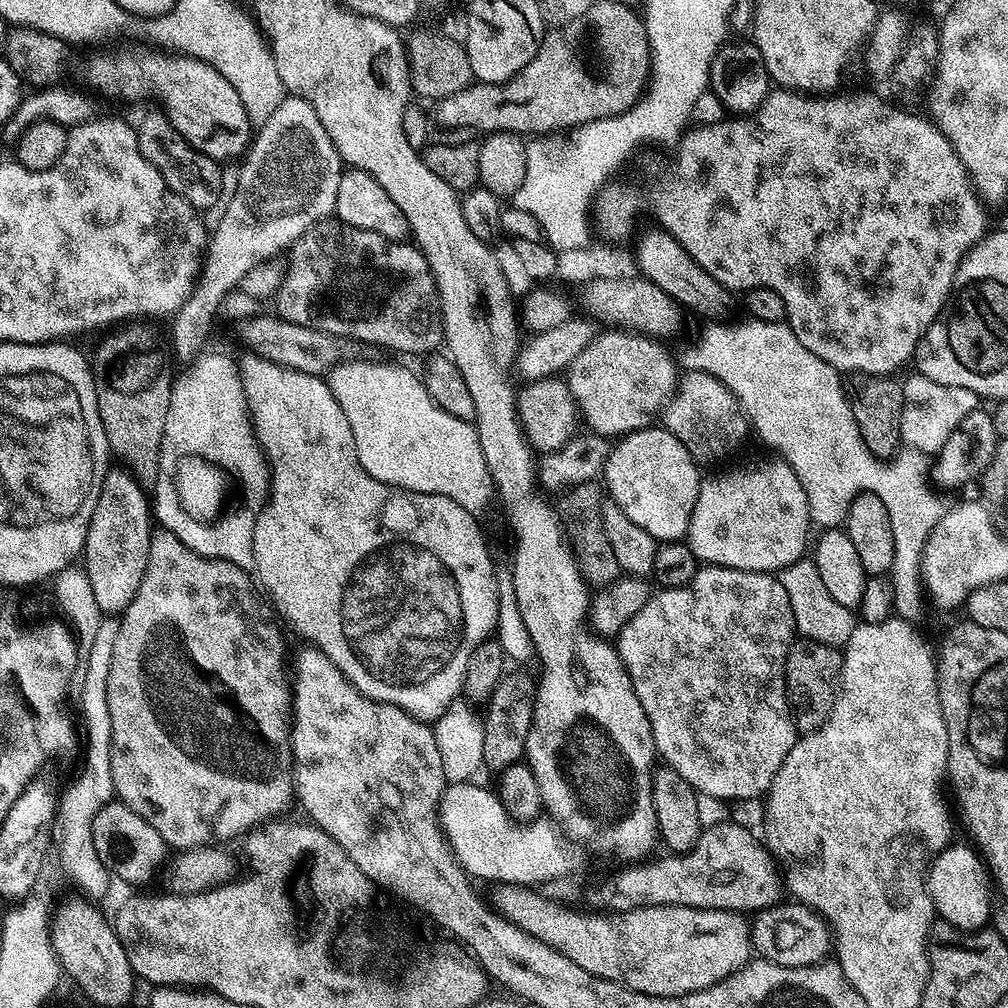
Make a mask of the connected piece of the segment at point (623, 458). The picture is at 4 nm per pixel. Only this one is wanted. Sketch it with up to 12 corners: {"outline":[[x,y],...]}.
{"outline":[[663,426],[611,447],[602,484],[657,542],[688,534],[702,479]]}

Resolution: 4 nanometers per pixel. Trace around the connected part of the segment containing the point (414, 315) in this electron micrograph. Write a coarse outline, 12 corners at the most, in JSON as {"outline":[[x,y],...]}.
{"outline":[[329,218],[293,242],[279,319],[441,347],[415,243]]}

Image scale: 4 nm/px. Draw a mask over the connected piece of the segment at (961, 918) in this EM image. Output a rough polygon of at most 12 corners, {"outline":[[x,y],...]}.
{"outline":[[949,843],[928,868],[939,919],[971,934],[994,888],[975,847]]}

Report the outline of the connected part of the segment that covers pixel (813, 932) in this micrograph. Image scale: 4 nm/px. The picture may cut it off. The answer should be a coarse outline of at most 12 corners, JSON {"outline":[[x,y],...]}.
{"outline":[[799,902],[761,908],[752,944],[778,966],[829,959],[828,921]]}

